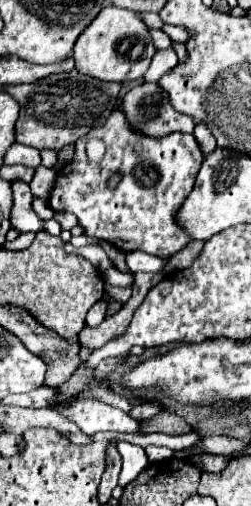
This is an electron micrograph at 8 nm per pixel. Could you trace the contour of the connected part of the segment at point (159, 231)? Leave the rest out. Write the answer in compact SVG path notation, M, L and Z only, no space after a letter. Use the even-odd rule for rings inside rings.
M115 111L107 123L89 135L79 137L75 143L75 155L57 173L57 183L49 195L49 205L53 211L69 211L77 217L77 223L83 227L83 235L109 241L121 251L145 251L161 259L169 259L181 251L189 239L175 227L175 211L179 203L187 199L193 189L195 177L203 163L203 155L193 135L171 133L163 139L145 137L145 165L141 165L141 147L139 147L139 165L131 167L131 147L137 151L139 133L131 131L125 123L125 115ZM89 137L99 137L105 141L105 157L99 163L87 159L85 141ZM121 175L117 187L109 187L109 179Z

